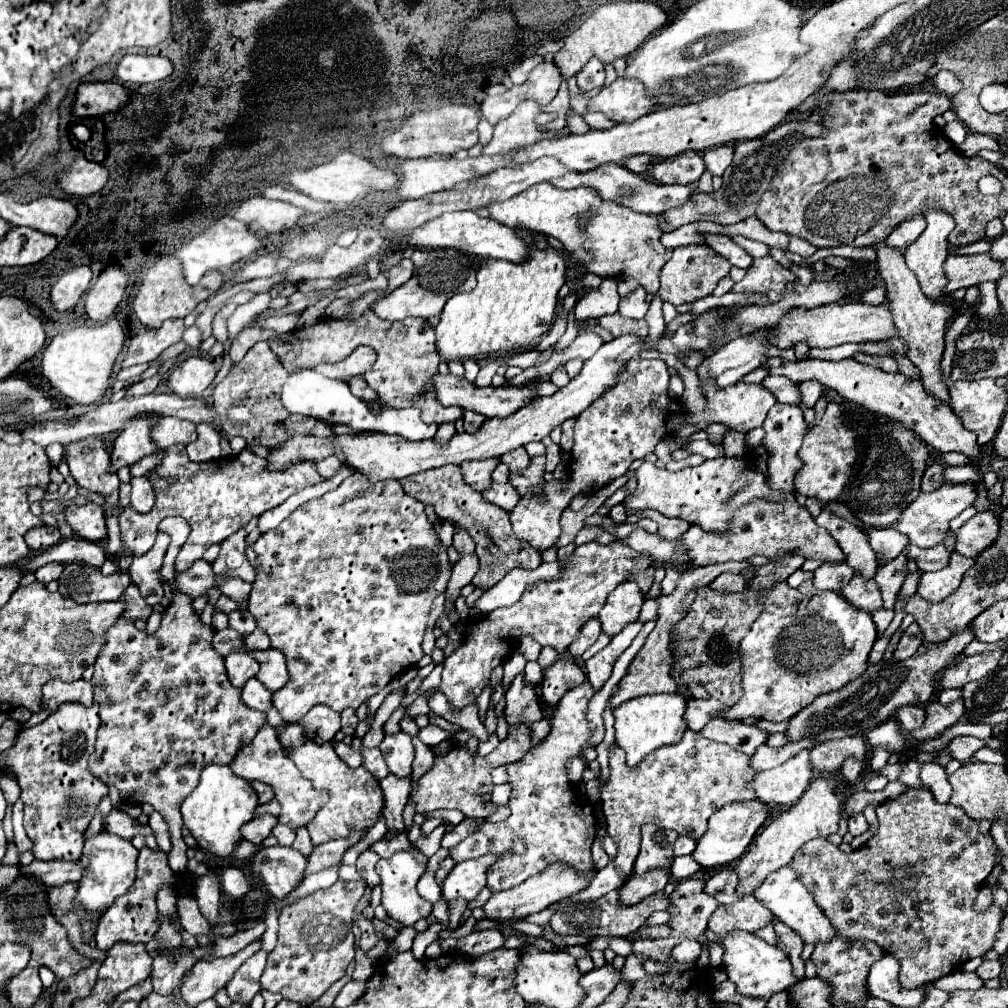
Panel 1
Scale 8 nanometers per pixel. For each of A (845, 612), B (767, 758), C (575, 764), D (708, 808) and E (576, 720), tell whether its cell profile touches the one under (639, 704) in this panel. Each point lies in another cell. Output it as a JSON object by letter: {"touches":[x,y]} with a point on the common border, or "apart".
{"A":{"touches":[684,714]},"B":"apart","C":"apart","D":{"touches":[648,753]},"E":"apart"}

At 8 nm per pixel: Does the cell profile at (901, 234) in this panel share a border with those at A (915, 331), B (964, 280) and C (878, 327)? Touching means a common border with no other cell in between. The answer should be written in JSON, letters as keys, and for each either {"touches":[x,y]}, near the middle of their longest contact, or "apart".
{"A":{"touches":[892,247]},"B":"apart","C":"apart"}

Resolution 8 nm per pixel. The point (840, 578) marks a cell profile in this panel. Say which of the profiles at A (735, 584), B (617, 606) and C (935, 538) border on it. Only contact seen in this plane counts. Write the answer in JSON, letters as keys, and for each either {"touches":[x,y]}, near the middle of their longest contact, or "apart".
{"A":"apart","B":"apart","C":"apart"}

